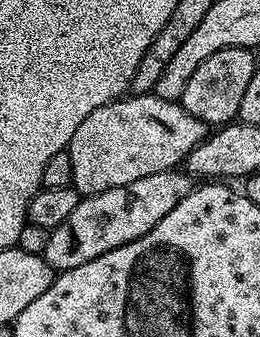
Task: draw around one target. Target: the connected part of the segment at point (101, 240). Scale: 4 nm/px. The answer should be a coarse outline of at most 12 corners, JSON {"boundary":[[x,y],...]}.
{"boundary":[[174,169],[81,197],[48,231],[53,271],[146,236],[193,189]]}

